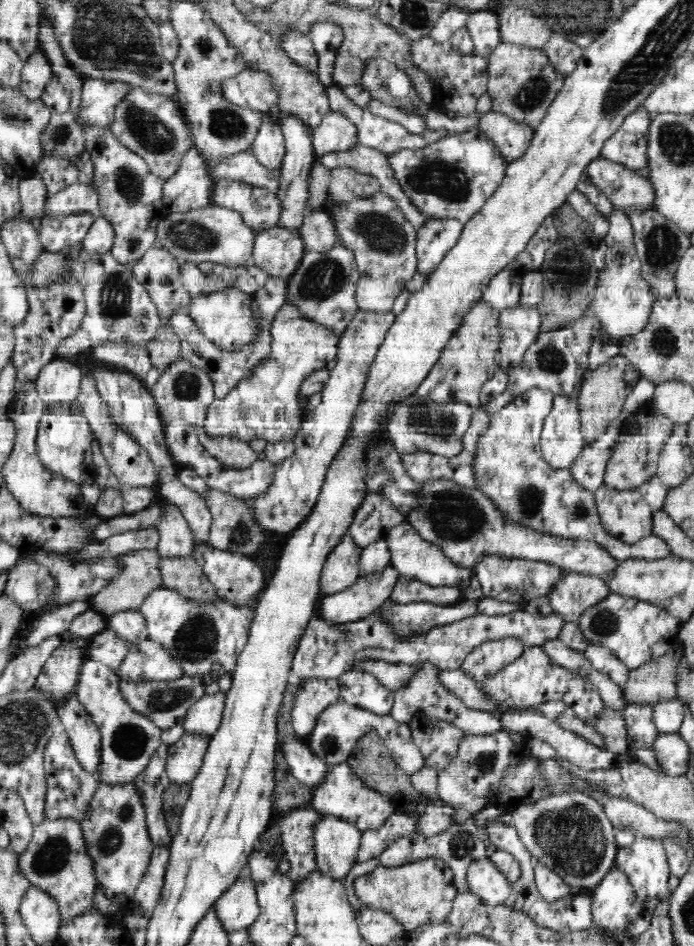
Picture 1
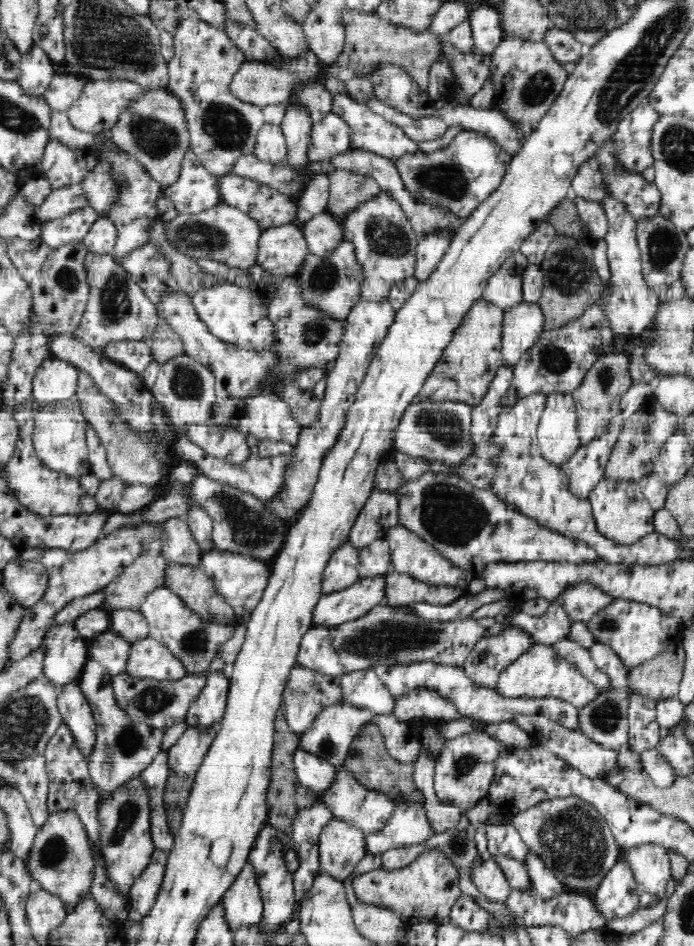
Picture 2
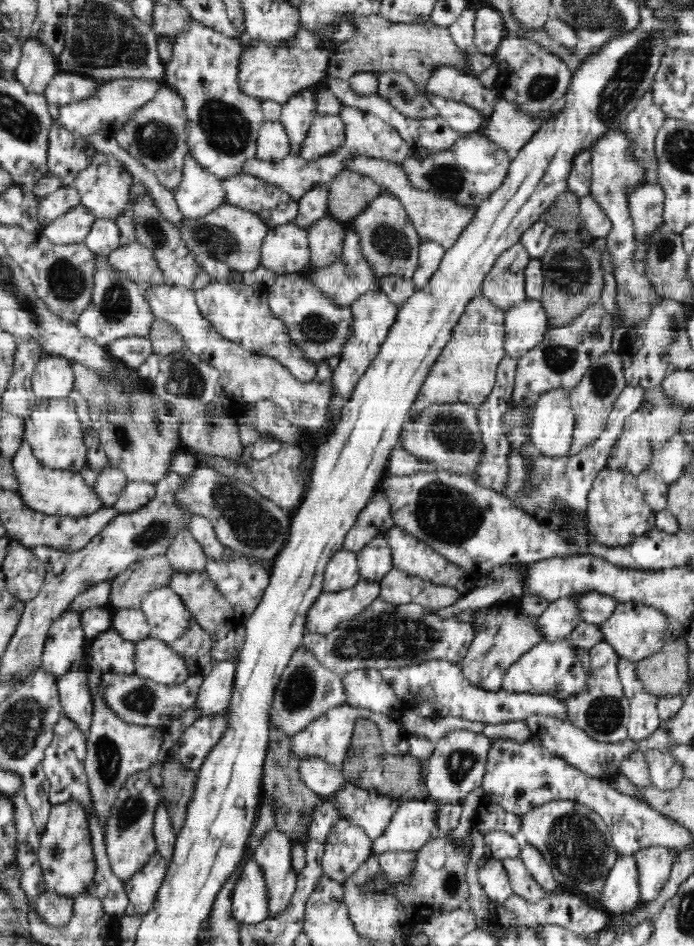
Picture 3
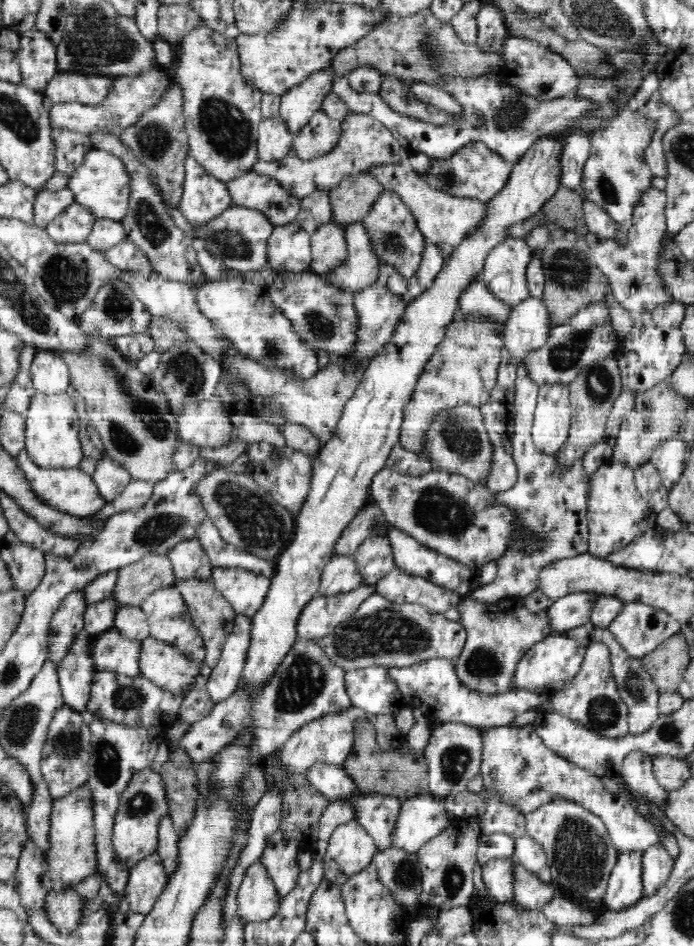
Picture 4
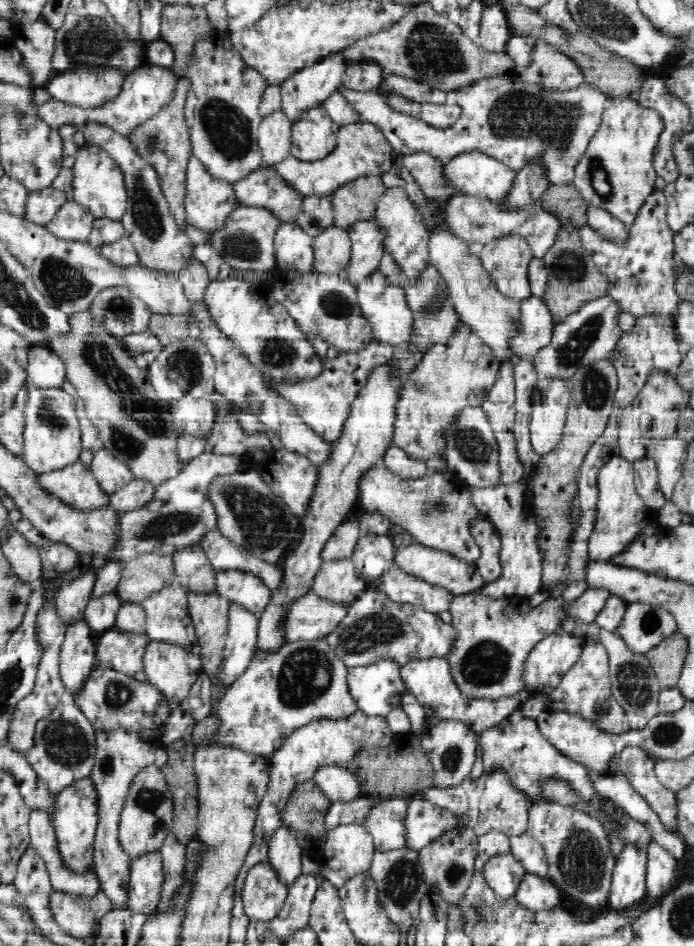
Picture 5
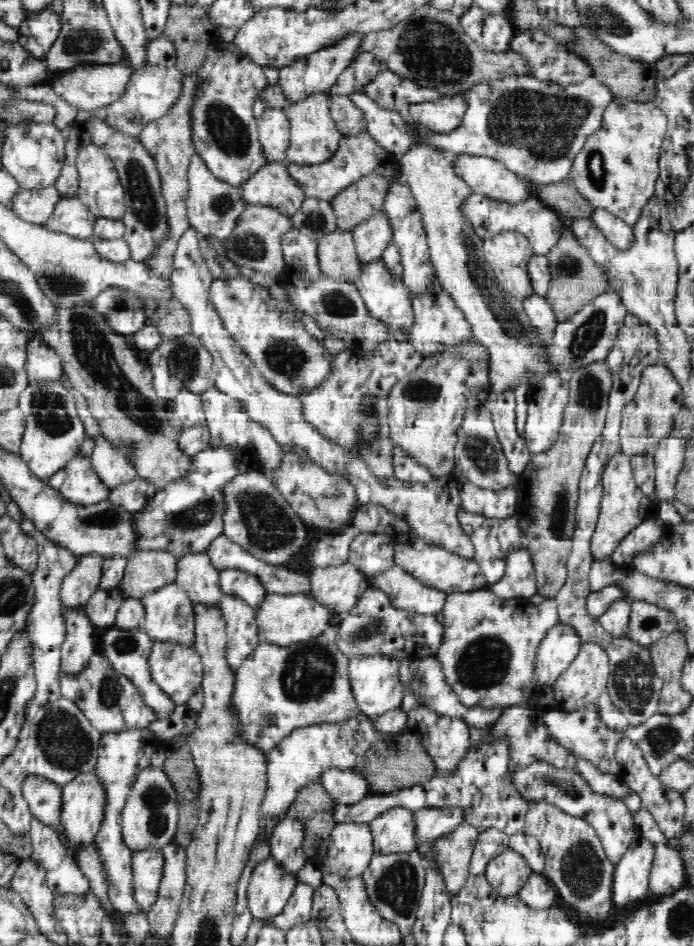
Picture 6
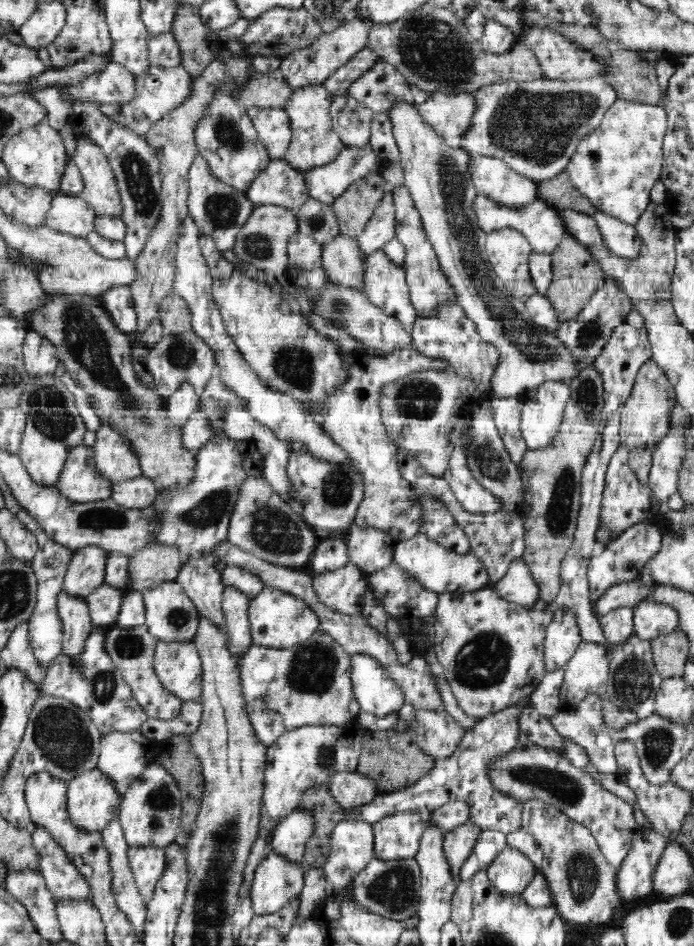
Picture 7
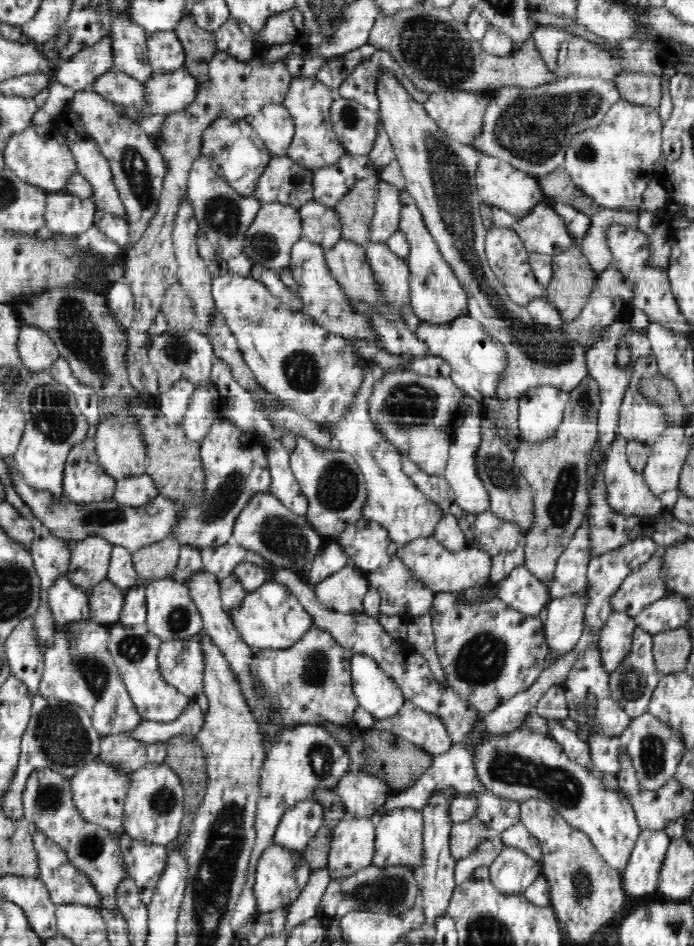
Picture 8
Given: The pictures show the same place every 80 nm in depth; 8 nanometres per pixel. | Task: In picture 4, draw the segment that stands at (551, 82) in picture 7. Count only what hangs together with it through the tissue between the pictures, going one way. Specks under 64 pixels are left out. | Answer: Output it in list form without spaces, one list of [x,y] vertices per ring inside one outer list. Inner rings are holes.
[[[449,73],[443,75],[442,80],[438,80],[438,86],[450,93],[463,110],[461,119],[446,124],[434,124],[432,120],[404,116],[384,101],[379,93],[355,91],[349,85],[347,77],[335,77],[331,81],[331,91],[346,103],[350,112],[373,116],[385,124],[396,139],[400,138],[400,143],[410,152],[424,152],[430,158],[448,158],[470,141],[481,140],[514,166],[542,133],[560,133],[566,143],[566,148],[562,150],[564,154],[560,186],[579,191],[582,168],[590,156],[591,136],[575,130],[573,120],[593,106],[587,102],[578,102],[578,99],[570,98],[570,95],[550,100],[534,99],[534,96],[522,94],[518,87],[500,83],[499,78],[500,75],[495,79],[449,76]]]

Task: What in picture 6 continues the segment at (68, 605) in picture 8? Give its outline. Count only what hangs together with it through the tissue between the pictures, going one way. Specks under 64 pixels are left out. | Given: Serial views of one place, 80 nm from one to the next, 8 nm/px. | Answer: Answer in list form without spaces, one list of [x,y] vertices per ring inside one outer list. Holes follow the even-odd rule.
[[[63,610],[66,637],[61,645],[61,669],[64,673],[79,673],[84,670],[87,660],[94,654],[97,645],[94,642],[94,625],[81,610]]]

